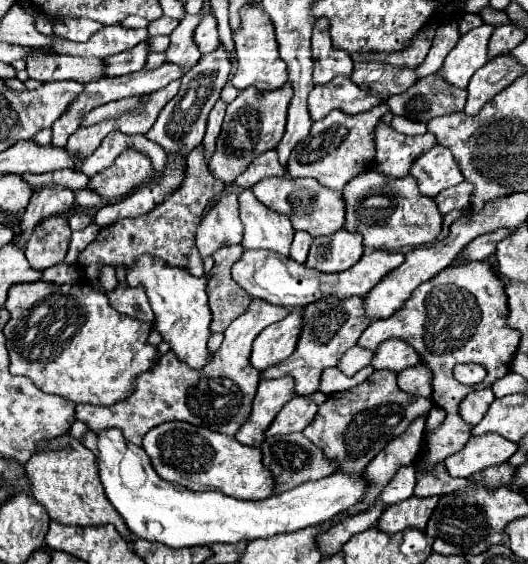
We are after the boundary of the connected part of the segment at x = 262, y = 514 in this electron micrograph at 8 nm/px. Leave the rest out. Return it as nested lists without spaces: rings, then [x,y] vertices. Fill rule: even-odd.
[[[117,428],[99,432],[97,464],[105,494],[115,510],[125,518],[131,534],[143,540],[161,542],[169,548],[207,546],[215,542],[237,544],[241,540],[271,538],[277,534],[297,532],[349,510],[365,494],[363,474],[345,476],[341,472],[315,482],[305,482],[289,492],[257,502],[229,498],[217,490],[191,492],[183,486],[159,478],[145,450],[129,444]]]

